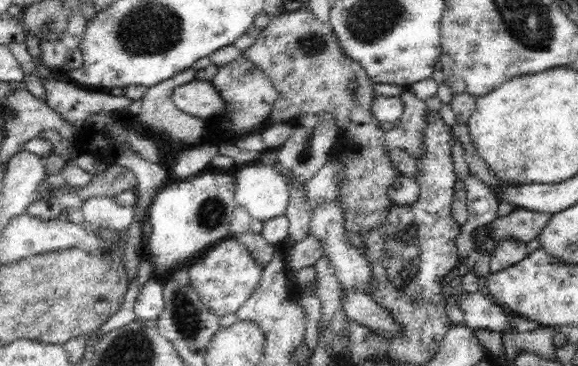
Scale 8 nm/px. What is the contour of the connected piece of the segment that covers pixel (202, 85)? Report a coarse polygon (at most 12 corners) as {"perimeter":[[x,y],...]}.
{"perimeter":[[195,78],[174,88],[184,113],[212,120],[227,104],[211,80]]}

